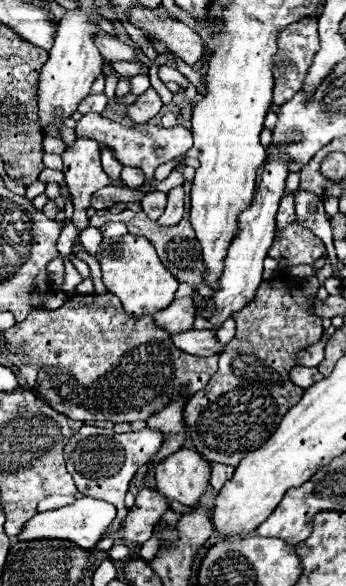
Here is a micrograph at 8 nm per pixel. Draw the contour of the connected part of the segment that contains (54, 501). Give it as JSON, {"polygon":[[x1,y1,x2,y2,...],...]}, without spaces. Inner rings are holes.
{"polygon":[[49,496,49,498,43,498,38,504,38,511,43,510,55,510,59,506,65,506,65,504,71,504,75,498,73,496]]}

